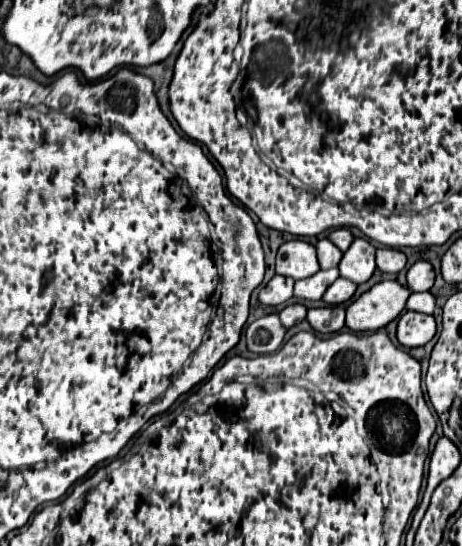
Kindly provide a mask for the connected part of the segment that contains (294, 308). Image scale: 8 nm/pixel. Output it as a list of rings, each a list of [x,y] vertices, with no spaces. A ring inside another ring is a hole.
[[[291,304],[279,312],[279,318],[285,328],[291,328],[293,324],[305,320],[305,314],[307,314],[307,308],[303,304]]]

